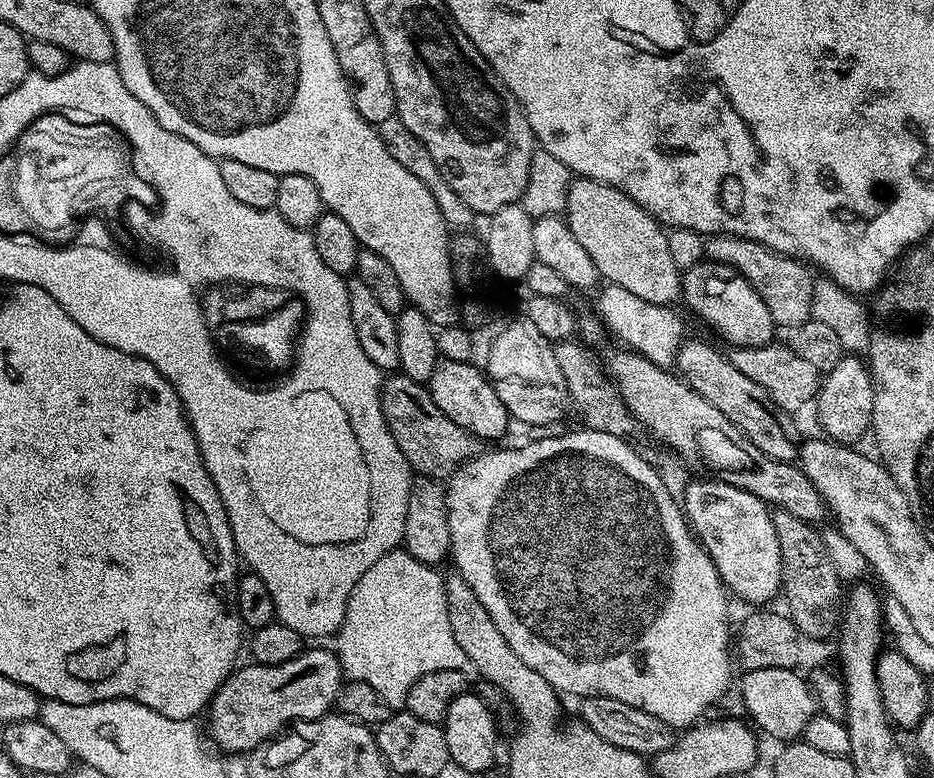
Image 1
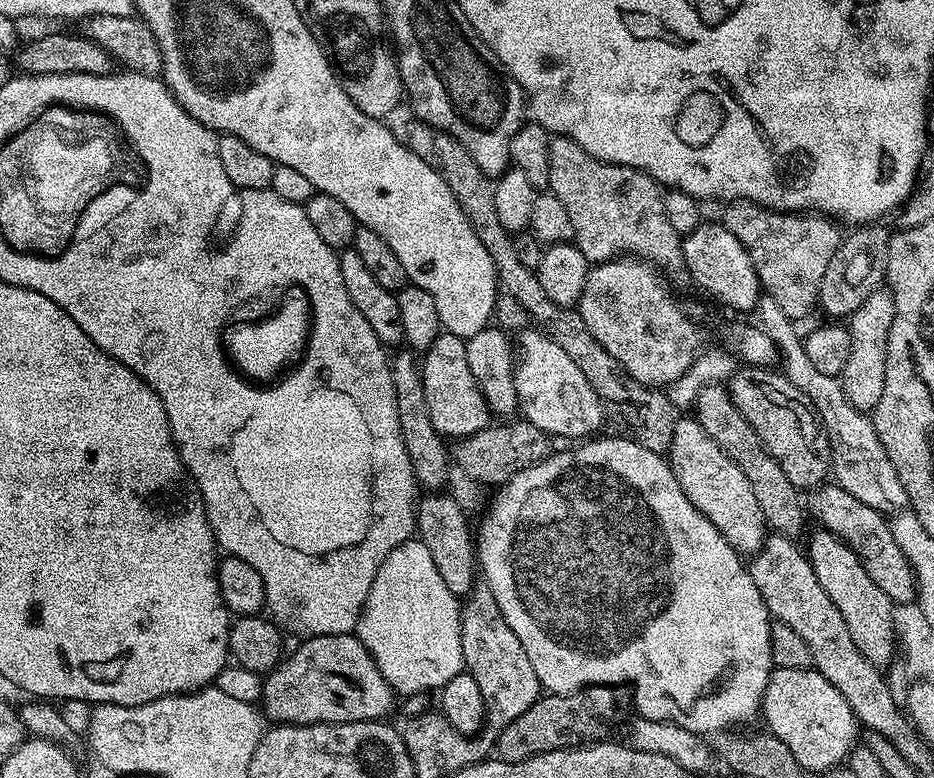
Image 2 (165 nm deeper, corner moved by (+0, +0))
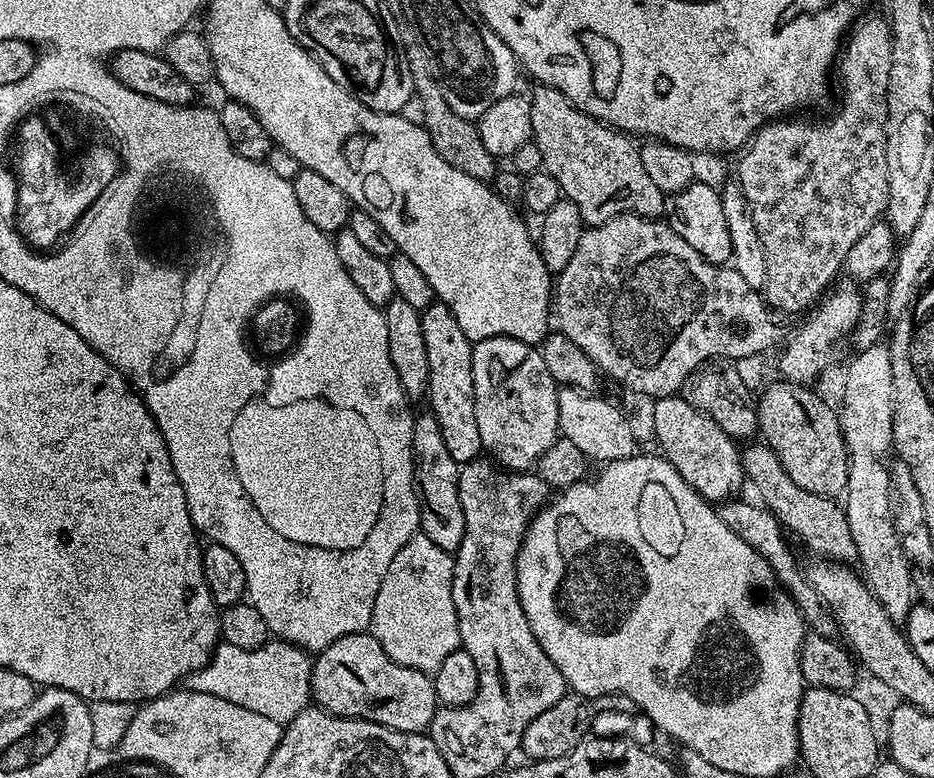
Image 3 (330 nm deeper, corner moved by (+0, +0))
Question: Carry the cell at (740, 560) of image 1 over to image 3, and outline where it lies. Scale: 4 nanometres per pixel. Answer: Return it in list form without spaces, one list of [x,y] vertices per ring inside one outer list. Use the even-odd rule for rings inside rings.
[[[680,394],[659,397],[653,404],[656,405],[652,408],[652,432],[660,443],[659,451],[693,490],[705,500],[719,504],[737,495],[740,487],[745,487],[741,449],[722,426],[710,422],[706,414],[690,406]]]

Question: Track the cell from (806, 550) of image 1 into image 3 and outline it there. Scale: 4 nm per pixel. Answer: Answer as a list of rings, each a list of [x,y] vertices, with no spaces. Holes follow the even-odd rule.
[[[709,360],[707,364],[698,366],[686,378],[682,395],[690,406],[694,406],[710,422],[715,422],[726,430],[726,434],[737,442],[748,442],[757,435],[758,414],[756,413],[757,401],[754,399],[753,389],[742,382],[742,374],[738,374],[735,363],[730,360]]]

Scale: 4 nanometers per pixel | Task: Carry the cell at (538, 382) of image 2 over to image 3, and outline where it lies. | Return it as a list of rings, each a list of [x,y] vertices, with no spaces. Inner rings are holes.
[[[561,387],[558,391],[558,414],[562,436],[574,442],[589,461],[611,462],[637,455],[636,432],[632,429],[627,414],[618,405],[603,400],[600,394]]]

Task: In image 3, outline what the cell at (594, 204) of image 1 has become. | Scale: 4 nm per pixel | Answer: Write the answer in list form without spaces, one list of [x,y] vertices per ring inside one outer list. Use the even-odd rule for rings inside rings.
[[[536,86],[536,89],[530,92],[530,99],[531,143],[536,144],[538,150],[542,150],[543,171],[550,173],[556,179],[563,199],[578,206],[578,214],[582,214],[585,225],[601,224],[627,212],[651,220],[665,215],[666,193],[658,190],[658,186],[654,186],[653,180],[650,179],[650,174],[646,174],[646,166],[642,166],[642,154],[633,137],[619,132],[616,128],[609,128],[607,124],[596,120],[590,114],[578,110],[566,98],[566,94],[553,88]]]

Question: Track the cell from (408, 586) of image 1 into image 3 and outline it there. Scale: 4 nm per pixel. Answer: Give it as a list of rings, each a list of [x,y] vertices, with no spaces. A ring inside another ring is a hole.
[[[414,535],[394,554],[394,562],[390,562],[378,589],[370,631],[394,662],[410,666],[410,670],[434,674],[446,657],[461,647],[452,593],[453,559],[453,553],[430,542],[430,538]]]

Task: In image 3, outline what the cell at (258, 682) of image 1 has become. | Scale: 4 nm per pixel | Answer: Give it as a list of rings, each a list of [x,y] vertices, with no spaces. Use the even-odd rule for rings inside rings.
[[[368,630],[346,634],[315,653],[311,699],[335,716],[369,720],[399,732],[423,733],[438,707],[432,676],[394,662]]]

